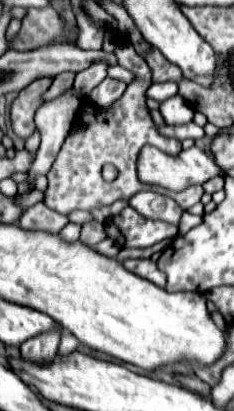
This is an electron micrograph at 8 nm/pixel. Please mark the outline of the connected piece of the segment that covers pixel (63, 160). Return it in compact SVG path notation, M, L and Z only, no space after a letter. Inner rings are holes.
M123 40L117 44L115 56L117 56L119 66L123 66L125 70L135 74L135 80L127 86L125 94L113 104L111 112L103 112L93 102L83 100L83 106L79 108L79 116L77 116L77 122L81 128L73 136L65 138L57 160L53 162L51 170L47 172L49 186L45 192L45 204L47 204L47 208L51 208L59 214L69 214L71 210L77 210L77 208L91 210L95 206L107 206L107 204L113 204L115 200L131 198L133 194L137 194L141 190L155 190L159 194L173 198L183 210L187 210L201 200L201 196L203 196L201 184L193 184L191 188L185 188L183 192L171 192L171 190L165 190L159 186L157 188L149 186L149 184L141 182L137 176L137 156L145 144L155 146L155 148L163 150L165 154L177 154L181 150L181 142L175 138L161 136L149 116L149 110L145 106L145 90L151 86L151 68L147 66L147 62L141 56L137 56L137 52L133 50L129 40ZM105 164L113 164L119 172L113 182L107 182L101 176L101 168Z

